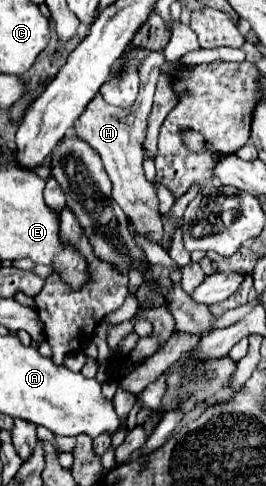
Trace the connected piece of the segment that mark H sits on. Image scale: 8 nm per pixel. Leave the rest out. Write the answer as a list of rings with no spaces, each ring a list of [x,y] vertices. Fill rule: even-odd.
[[[151,52],[141,68],[139,68],[139,78],[141,78],[141,88],[139,96],[133,104],[133,108],[117,108],[107,104],[99,94],[87,104],[85,112],[77,118],[75,122],[75,132],[81,140],[85,140],[101,158],[103,168],[113,184],[113,200],[121,206],[121,210],[127,214],[127,218],[135,224],[135,230],[145,234],[149,240],[159,242],[163,224],[159,220],[157,212],[157,196],[153,184],[145,178],[143,174],[143,152],[141,152],[141,142],[145,138],[145,128],[147,128],[147,116],[151,112],[153,104],[153,92],[157,78],[161,74],[161,64],[165,62],[163,52]]]

